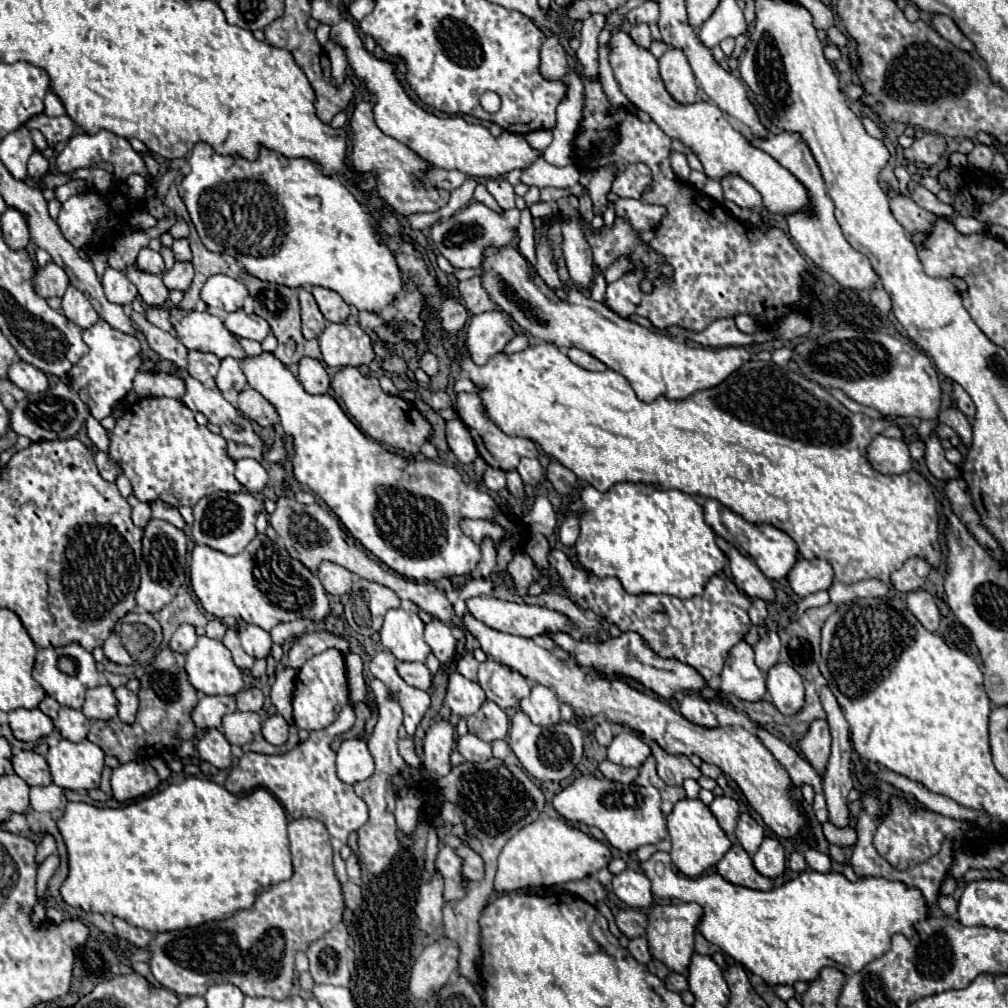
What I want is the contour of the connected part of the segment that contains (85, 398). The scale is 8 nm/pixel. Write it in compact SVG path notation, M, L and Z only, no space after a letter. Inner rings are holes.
M99 319L93 327L85 329L83 341L89 347L89 353L73 365L69 371L69 383L79 393L81 401L89 407L91 415L101 421L111 415L113 407L131 391L133 379L139 373L143 361L141 343L135 335L113 329L105 319Z

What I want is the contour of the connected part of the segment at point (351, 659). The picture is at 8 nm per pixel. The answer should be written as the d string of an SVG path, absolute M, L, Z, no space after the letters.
M355 653L345 655L345 669L347 669L349 701L351 703L365 701L365 681L363 681L363 663L361 663L361 657L355 655Z

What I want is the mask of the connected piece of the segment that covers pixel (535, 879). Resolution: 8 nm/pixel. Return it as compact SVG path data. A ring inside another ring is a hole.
M545 817L519 829L507 841L507 845L499 855L495 889L499 893L505 893L505 891L509 893L525 887L561 885L567 881L583 879L587 875L595 875L599 869L607 867L609 861L611 861L611 851L605 843L569 825L565 819Z

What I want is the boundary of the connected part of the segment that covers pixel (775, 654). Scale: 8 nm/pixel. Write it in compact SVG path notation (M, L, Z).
M769 631L763 639L759 639L757 645L753 645L755 651L755 665L767 673L771 667L779 663L779 635L775 631Z

